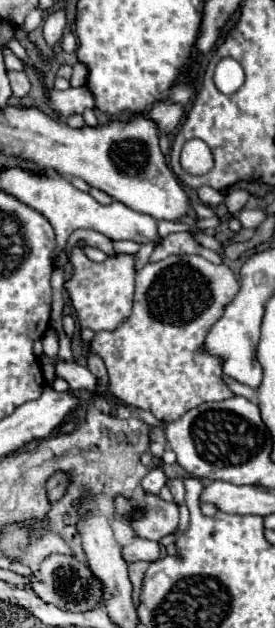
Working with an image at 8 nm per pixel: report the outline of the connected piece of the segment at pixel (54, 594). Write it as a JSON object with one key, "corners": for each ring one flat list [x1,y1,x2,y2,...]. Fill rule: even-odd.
{"corners":[[50,555,46,557,40,567,32,573,32,575,26,575,28,583,24,589,32,591,34,595,38,595,44,603,50,603,50,605,56,605,58,609,62,611,90,611,94,609,100,601,102,601,102,589,100,589,100,581,90,573,90,569,80,563,74,555],[72,575,78,575,82,583,86,583,88,587,80,587,78,583,72,583]]}

